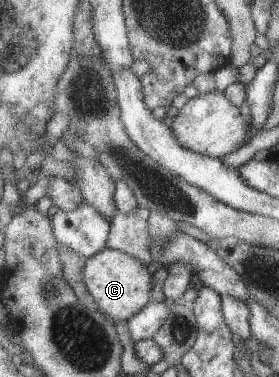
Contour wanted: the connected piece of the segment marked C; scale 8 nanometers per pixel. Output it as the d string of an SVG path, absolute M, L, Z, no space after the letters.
M105 248L86 258L82 268L82 278L88 293L97 303L98 311L111 320L127 321L147 302L151 301L151 267L141 263L122 251Z

